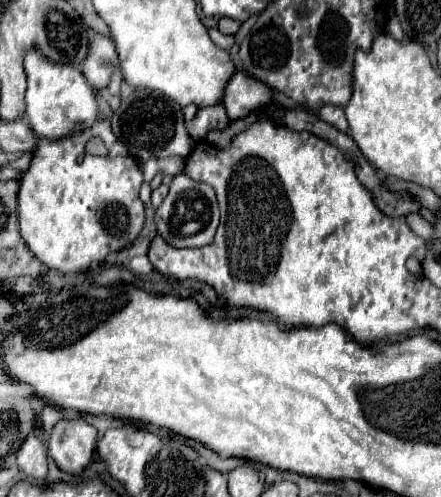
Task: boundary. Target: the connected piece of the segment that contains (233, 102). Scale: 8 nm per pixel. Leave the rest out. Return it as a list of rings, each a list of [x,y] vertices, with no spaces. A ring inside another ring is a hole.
[[[234,73],[224,87],[222,105],[230,119],[240,119],[252,109],[266,105],[270,101],[270,87],[246,77],[244,73]]]

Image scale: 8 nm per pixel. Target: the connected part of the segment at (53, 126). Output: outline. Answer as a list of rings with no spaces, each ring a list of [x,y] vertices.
[[[28,49],[24,55],[24,71],[28,77],[28,89],[26,109],[22,117],[30,123],[36,137],[60,139],[74,129],[78,131],[90,127],[98,119],[94,91],[78,67],[72,67],[70,63],[52,61],[44,57],[38,49]]]

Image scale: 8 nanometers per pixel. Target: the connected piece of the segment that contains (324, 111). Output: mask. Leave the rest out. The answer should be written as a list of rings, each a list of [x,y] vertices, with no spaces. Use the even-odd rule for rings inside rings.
[[[324,105],[324,107],[320,109],[318,117],[320,117],[322,121],[334,125],[334,127],[340,129],[340,131],[346,131],[346,129],[348,129],[348,123],[346,123],[346,119],[344,119],[342,107],[336,107],[336,105]]]

